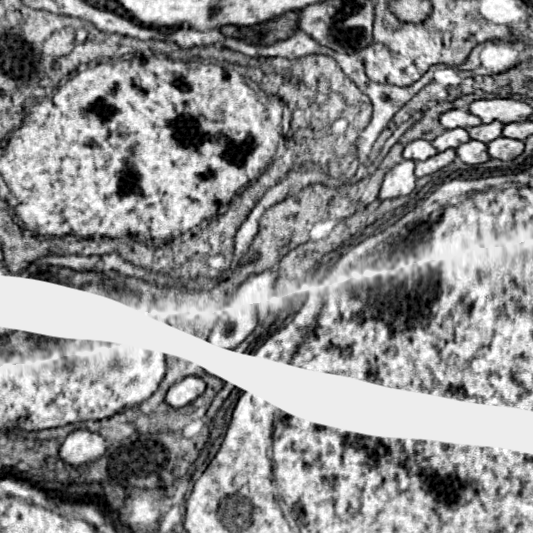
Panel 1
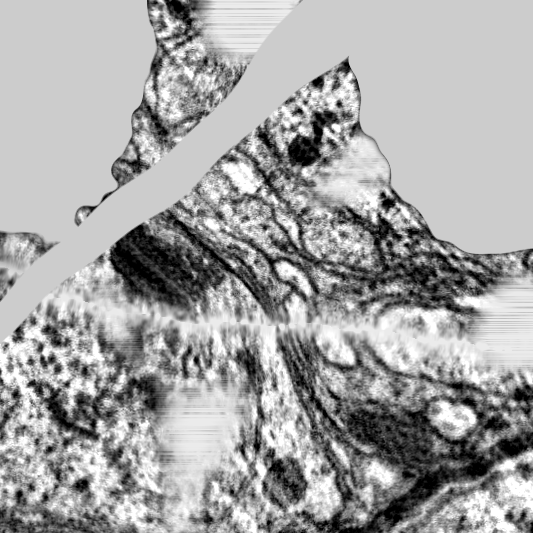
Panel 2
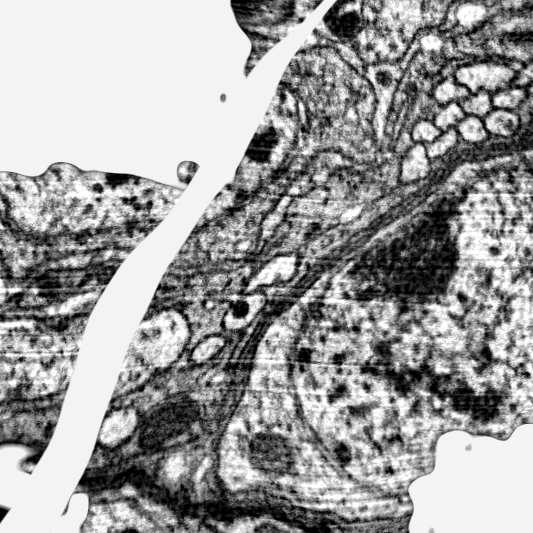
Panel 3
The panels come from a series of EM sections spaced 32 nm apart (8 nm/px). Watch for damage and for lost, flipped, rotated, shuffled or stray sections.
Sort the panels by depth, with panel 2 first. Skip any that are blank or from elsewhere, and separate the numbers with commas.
2, 3, 1

